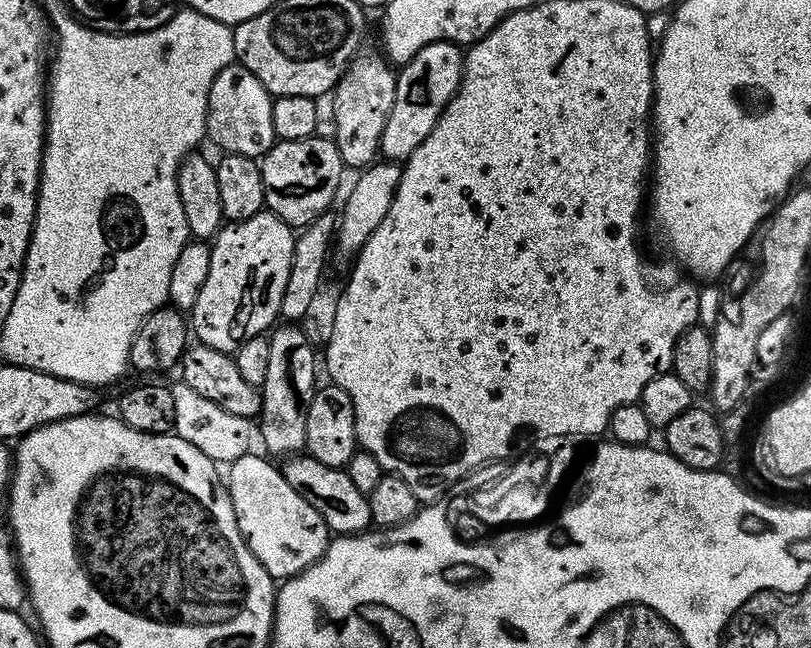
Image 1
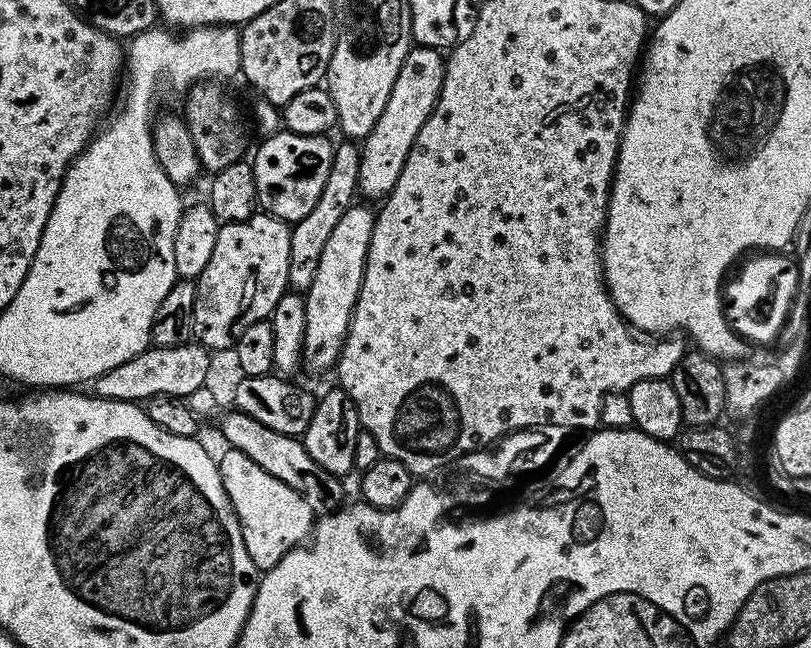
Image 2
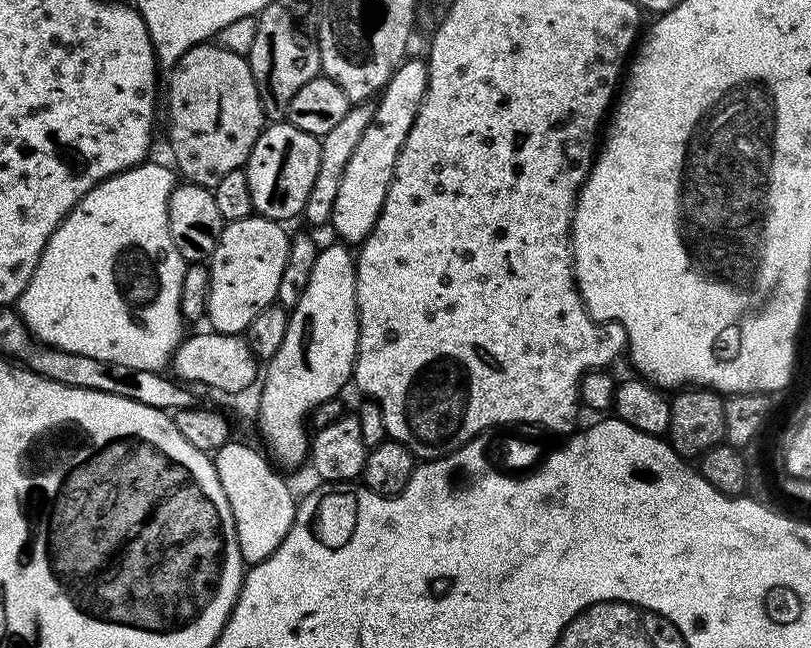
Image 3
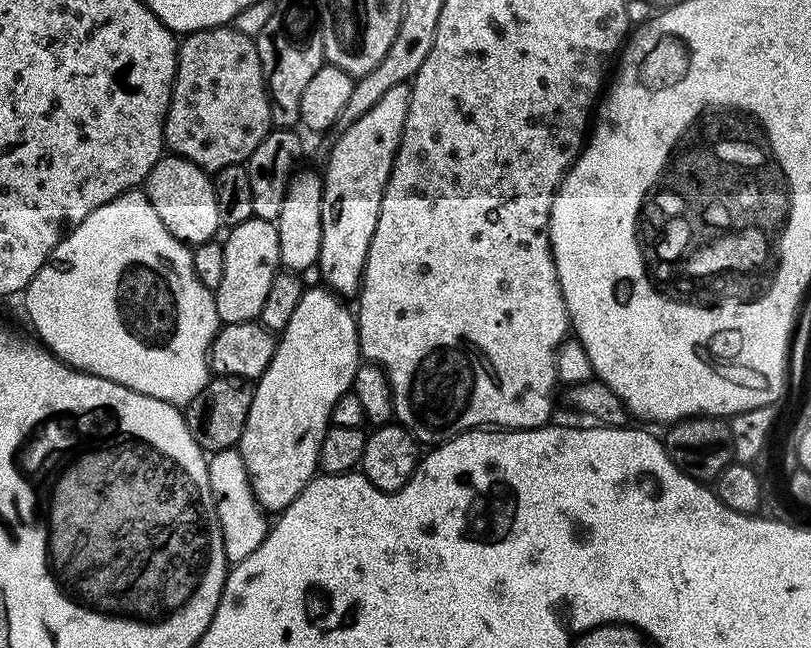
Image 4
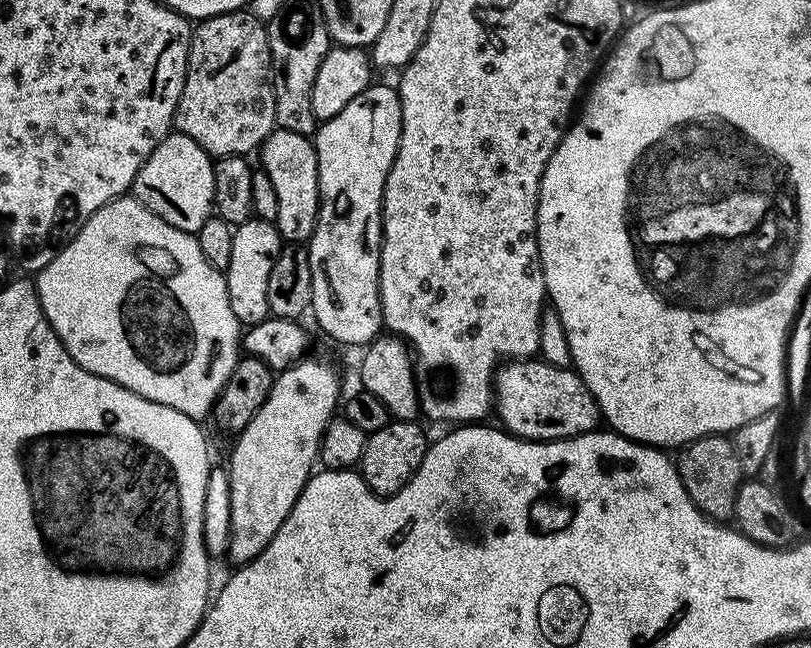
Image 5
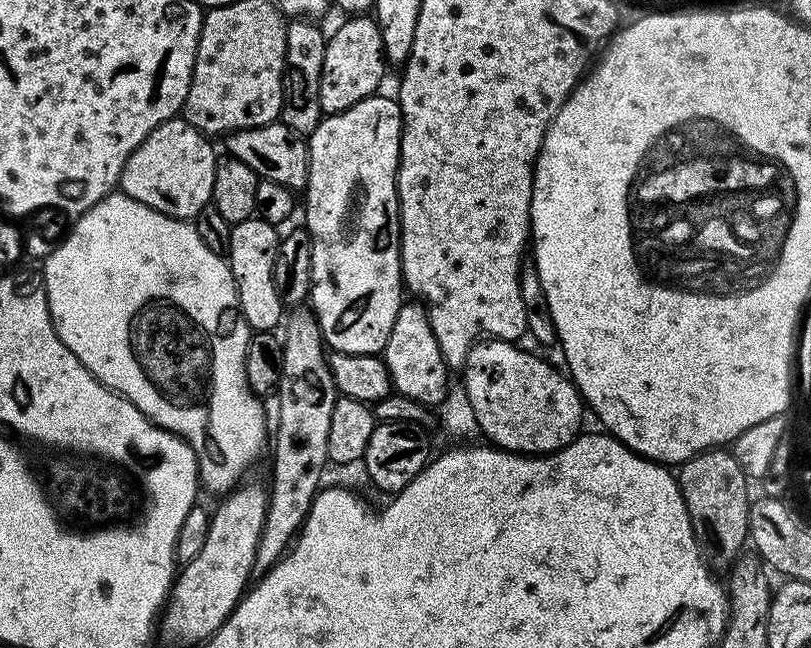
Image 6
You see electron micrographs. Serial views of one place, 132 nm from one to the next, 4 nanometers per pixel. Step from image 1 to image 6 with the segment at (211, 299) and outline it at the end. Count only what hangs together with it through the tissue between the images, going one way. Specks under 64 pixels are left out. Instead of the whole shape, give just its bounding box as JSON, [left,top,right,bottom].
[226,218,286,332]

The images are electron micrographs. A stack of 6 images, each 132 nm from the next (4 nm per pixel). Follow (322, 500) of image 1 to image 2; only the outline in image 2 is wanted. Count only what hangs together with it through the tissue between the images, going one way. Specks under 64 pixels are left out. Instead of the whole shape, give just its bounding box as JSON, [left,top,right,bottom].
[220,410,345,513]

